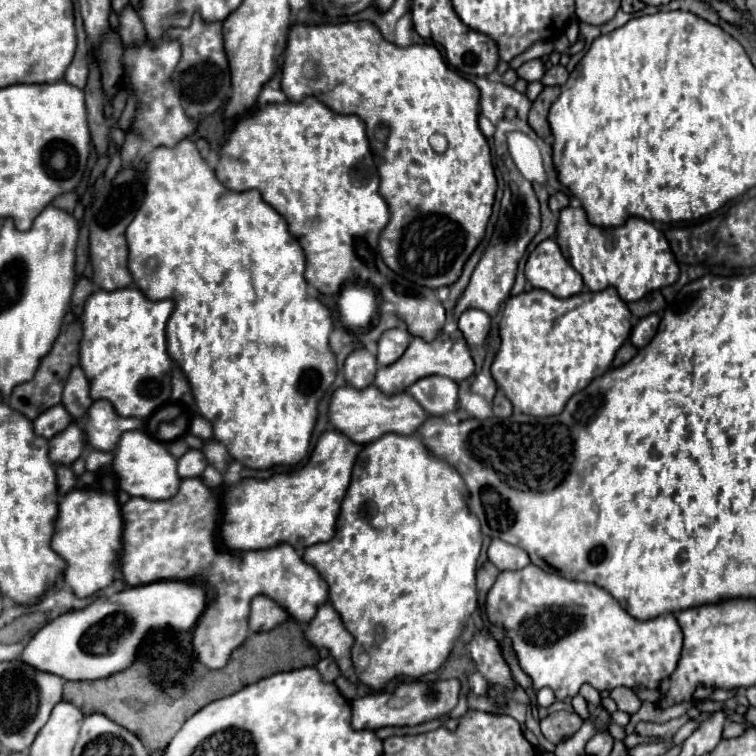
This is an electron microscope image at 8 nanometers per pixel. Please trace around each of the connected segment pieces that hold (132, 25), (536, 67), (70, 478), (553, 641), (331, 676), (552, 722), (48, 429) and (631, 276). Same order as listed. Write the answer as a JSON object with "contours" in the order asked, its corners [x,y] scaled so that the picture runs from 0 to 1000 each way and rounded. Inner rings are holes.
{"contours":[[[[165,7],[163,15],[157,17],[157,44],[160,44],[165,60],[187,57],[192,52],[189,30],[173,7]]],[[[702,78],[702,81],[694,81],[687,91],[684,91],[684,99],[689,102],[689,104],[694,104],[697,110],[702,110],[702,107],[713,107],[716,102],[718,102],[718,83],[716,83],[716,78]]],[[[86,615],[75,618],[75,644],[78,644],[78,655],[86,655],[99,644],[99,628],[94,618],[86,618]]],[[[697,747],[694,753],[684,753],[684,755],[663,755],[660,763],[657,763],[657,769],[655,769],[655,774],[649,776],[649,782],[647,782],[647,787],[644,787],[644,813],[647,813],[647,819],[649,819],[652,824],[657,824],[657,827],[663,827],[663,829],[671,832],[671,840],[676,843],[676,851],[679,851],[679,858],[681,858],[681,864],[684,864],[687,880],[689,880],[689,885],[692,885],[694,890],[702,893],[705,909],[708,909],[708,911],[729,909],[729,911],[734,914],[734,922],[737,922],[739,927],[745,927],[745,925],[750,925],[750,922],[761,922],[761,919],[766,917],[766,909],[769,909],[771,903],[784,906],[790,914],[808,914],[808,911],[813,911],[813,909],[819,909],[819,906],[832,909],[832,911],[837,911],[837,914],[840,914],[843,909],[848,909],[848,906],[856,909],[856,911],[866,911],[866,909],[872,909],[877,901],[882,901],[882,898],[890,893],[890,888],[896,885],[896,877],[898,877],[898,872],[901,872],[903,835],[901,835],[901,829],[898,829],[898,824],[896,824],[896,816],[893,816],[890,811],[872,813],[872,816],[864,819],[864,821],[840,821],[800,779],[792,779],[790,774],[776,774],[776,771],[769,771],[769,769],[750,769],[750,766],[745,766],[745,763],[739,763],[739,761],[721,758],[721,755],[718,755],[716,750],[710,750],[710,747]],[[737,835],[753,835],[753,837],[747,837],[747,840],[742,840],[742,843],[737,845]]],[[[438,869],[425,872],[425,874],[419,877],[419,888],[422,888],[425,898],[433,901],[433,903],[440,903],[440,901],[448,896],[448,882],[443,880],[443,874],[438,874]]],[[[737,940],[726,948],[716,951],[716,967],[729,983],[742,983],[745,978],[755,975],[766,962],[771,951],[761,940]]],[[[73,536],[73,541],[62,541],[57,552],[49,552],[44,557],[44,565],[52,578],[67,581],[73,573],[83,570],[91,560],[94,560],[94,549],[83,541],[83,536]]],[[[747,274],[739,287],[737,313],[747,343],[771,366],[779,385],[813,380],[824,398],[845,398],[851,390],[890,377],[898,369],[898,351],[880,311],[858,292],[832,287],[821,300],[787,300],[776,292],[769,274]]]]}

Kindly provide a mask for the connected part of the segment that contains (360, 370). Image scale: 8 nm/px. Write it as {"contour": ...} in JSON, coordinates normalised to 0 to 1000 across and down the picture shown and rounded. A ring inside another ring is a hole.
{"contour":[[[472,462],[459,472],[454,496],[459,501],[459,509],[478,517],[478,515],[485,515],[488,509],[493,509],[499,488],[501,485],[499,485],[496,470],[491,470],[485,462]]]}

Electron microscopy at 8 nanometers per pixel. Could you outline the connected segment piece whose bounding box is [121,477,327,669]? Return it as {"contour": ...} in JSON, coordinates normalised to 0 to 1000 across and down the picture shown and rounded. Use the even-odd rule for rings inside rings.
{"contour":[[[263,631],[242,634],[231,657],[221,663],[197,663],[173,657],[163,668],[163,766],[171,774],[192,774],[205,769],[269,769],[282,776],[284,795],[276,798],[258,827],[255,858],[261,872],[276,885],[292,885],[306,861],[324,851],[329,840],[327,816],[329,798],[340,787],[353,787],[396,824],[411,821],[417,806],[433,795],[433,771],[414,747],[406,747],[396,731],[372,718],[366,724],[306,731],[290,724],[287,697],[292,687],[292,665],[282,647]]]}

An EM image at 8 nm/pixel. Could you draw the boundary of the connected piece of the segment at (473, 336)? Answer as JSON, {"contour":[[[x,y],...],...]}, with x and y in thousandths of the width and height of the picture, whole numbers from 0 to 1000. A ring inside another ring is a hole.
{"contour":[[[618,409],[618,414],[612,414],[607,419],[607,435],[618,446],[618,454],[623,459],[628,459],[628,456],[639,454],[639,448],[647,443],[649,419],[636,409]]]}

